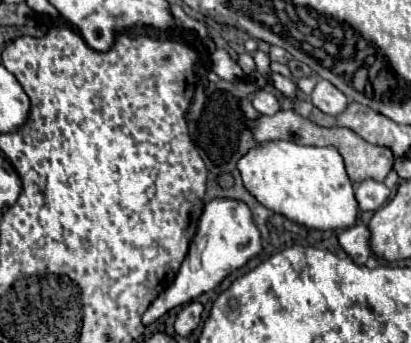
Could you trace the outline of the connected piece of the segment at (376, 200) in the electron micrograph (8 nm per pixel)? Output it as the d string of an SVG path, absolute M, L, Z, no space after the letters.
M367 178L359 184L355 184L355 196L359 202L359 210L363 210L363 212L373 212L373 210L381 208L383 202L389 198L389 194L391 194L391 190L383 182L377 182L373 178Z

